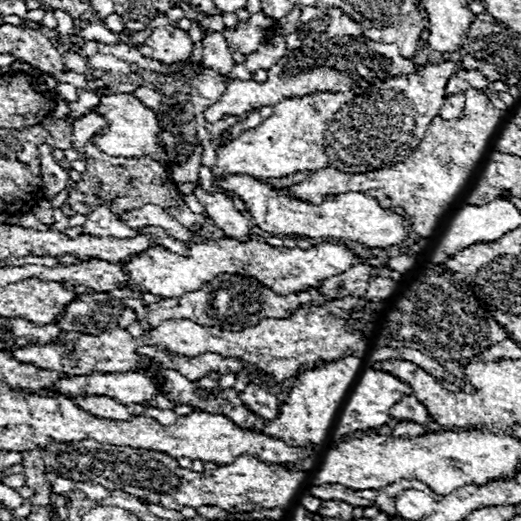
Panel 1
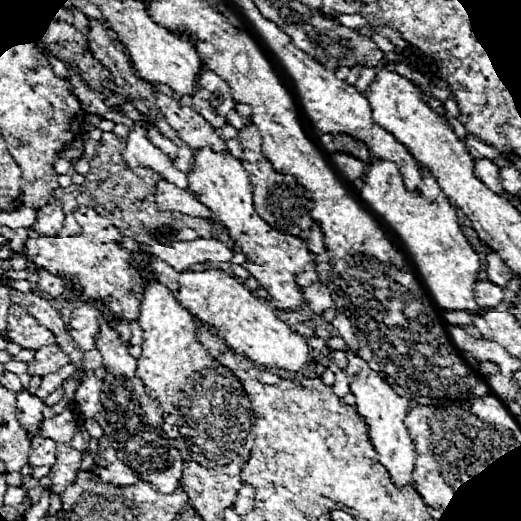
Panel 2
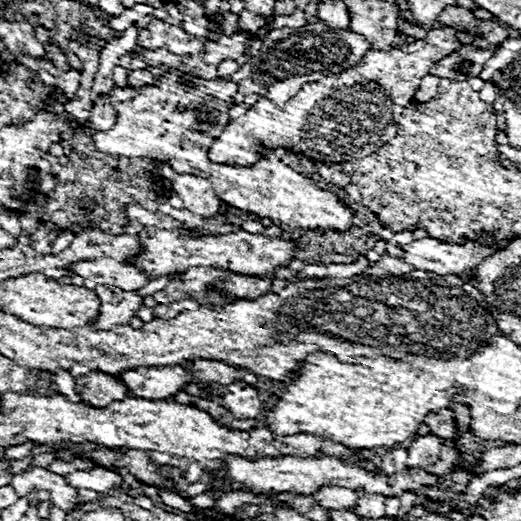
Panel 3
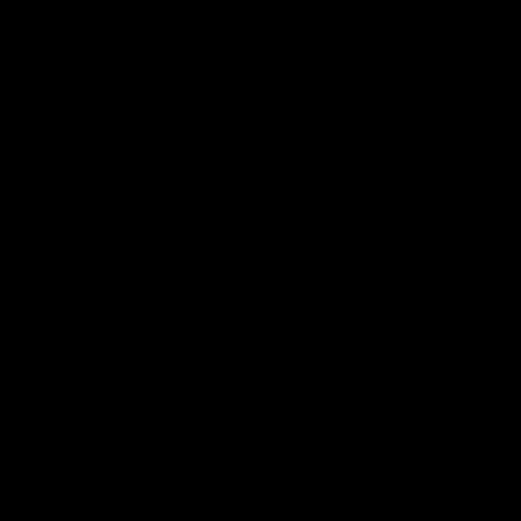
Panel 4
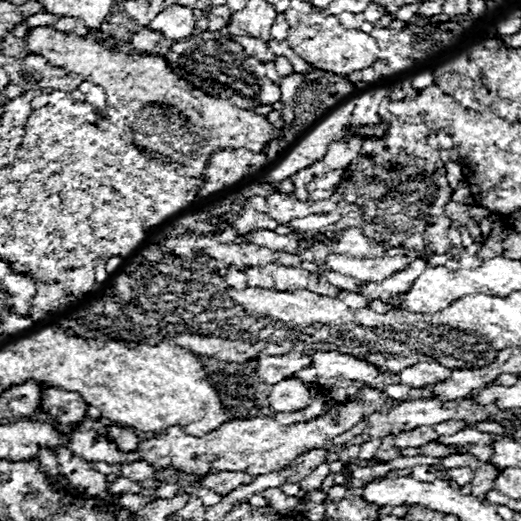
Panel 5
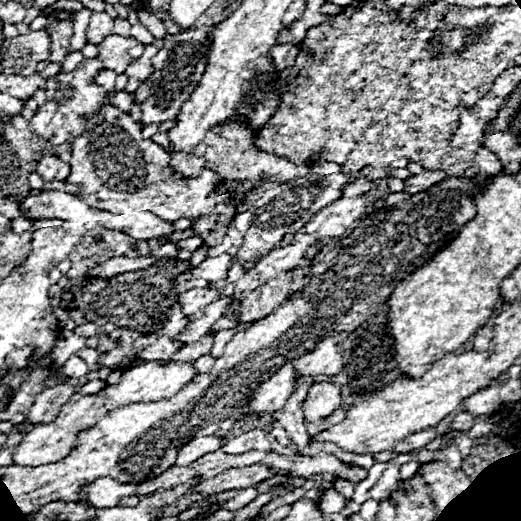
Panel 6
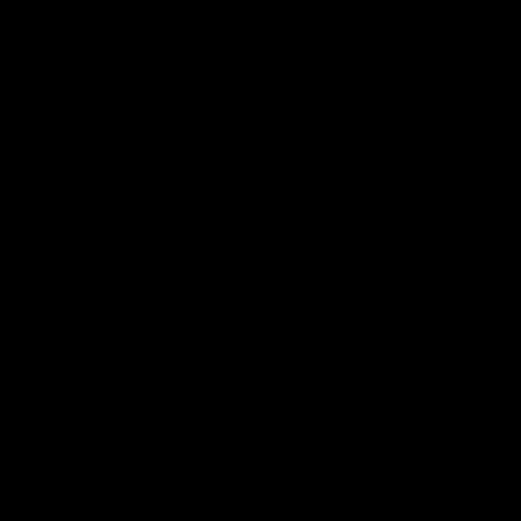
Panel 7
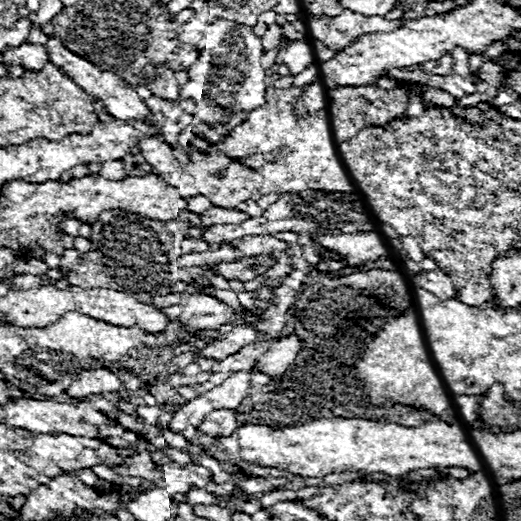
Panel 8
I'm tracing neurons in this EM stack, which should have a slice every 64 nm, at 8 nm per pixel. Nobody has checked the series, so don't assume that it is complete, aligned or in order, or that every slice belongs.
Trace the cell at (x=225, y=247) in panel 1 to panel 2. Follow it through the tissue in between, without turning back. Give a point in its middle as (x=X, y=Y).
(x=221, y=182)

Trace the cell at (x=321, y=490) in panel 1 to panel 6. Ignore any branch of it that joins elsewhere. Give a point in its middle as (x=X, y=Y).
(x=412, y=443)

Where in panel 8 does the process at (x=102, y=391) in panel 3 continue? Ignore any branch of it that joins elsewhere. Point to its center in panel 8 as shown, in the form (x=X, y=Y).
(x=88, y=382)

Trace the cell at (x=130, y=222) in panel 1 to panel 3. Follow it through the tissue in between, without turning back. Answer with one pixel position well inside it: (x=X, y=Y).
(x=139, y=214)

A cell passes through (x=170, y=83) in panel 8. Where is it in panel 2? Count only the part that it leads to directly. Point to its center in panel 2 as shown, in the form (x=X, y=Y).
(x=48, y=282)

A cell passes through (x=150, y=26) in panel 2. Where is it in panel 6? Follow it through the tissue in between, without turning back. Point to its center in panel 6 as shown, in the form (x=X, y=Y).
(x=154, y=381)

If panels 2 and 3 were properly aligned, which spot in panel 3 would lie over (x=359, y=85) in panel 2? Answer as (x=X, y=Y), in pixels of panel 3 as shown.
(x=195, y=461)

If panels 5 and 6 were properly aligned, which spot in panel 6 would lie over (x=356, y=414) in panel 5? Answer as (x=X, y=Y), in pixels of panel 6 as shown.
(x=277, y=449)

